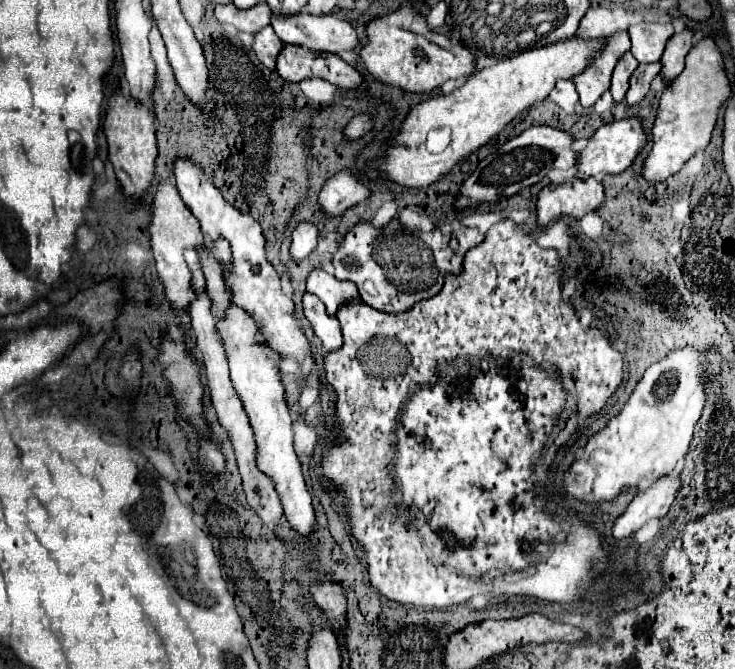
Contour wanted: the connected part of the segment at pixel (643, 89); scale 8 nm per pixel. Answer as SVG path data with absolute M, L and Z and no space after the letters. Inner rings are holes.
M655 62L655 64L639 64L637 66L637 70L631 76L631 86L627 90L627 96L625 96L625 102L629 106L635 106L645 98L645 94L649 92L651 80L659 74L659 70L661 70L659 62Z

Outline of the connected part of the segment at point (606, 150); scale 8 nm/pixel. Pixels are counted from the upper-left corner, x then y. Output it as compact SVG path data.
M625 118L615 120L605 126L601 126L587 142L587 146L577 154L577 178L587 180L589 176L597 176L601 172L607 174L621 174L625 168L631 166L633 158L645 144L645 132L641 128L641 122L637 118Z

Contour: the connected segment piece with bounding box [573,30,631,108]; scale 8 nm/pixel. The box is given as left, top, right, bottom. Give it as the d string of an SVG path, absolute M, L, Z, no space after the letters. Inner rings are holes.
M619 30L619 32L611 34L611 36L607 36L605 46L595 54L591 64L579 76L573 76L573 84L575 84L575 88L579 92L583 108L591 108L603 96L603 92L609 90L611 72L613 72L617 60L629 48L631 48L629 32Z

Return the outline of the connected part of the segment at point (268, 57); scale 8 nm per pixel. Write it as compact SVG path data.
M265 26L261 32L255 34L255 42L253 42L253 50L259 58L261 64L265 64L269 70L275 70L277 64L277 56L281 52L285 44L281 44L279 36L273 32L271 26Z

